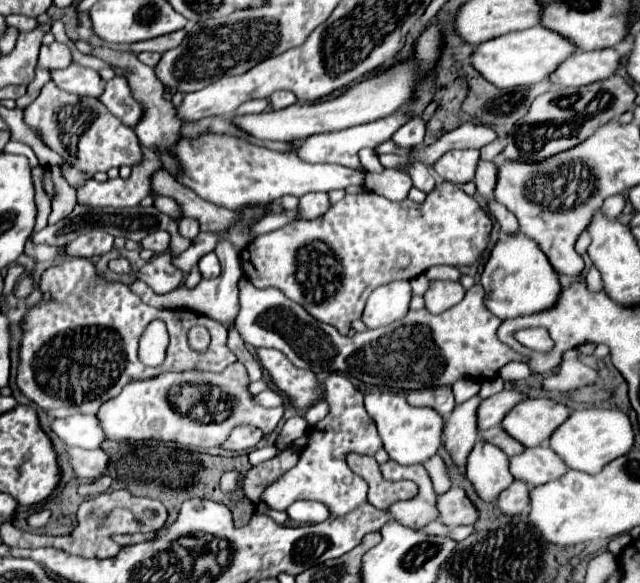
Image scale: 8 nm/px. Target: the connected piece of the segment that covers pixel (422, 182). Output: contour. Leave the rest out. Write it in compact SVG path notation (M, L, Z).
M413 165L409 171L409 177L411 177L411 181L413 181L413 185L417 187L417 189L421 189L421 191L431 191L431 187L435 187L435 183L437 183L437 179L433 177L433 173L427 169L427 167L421 167L421 165Z

